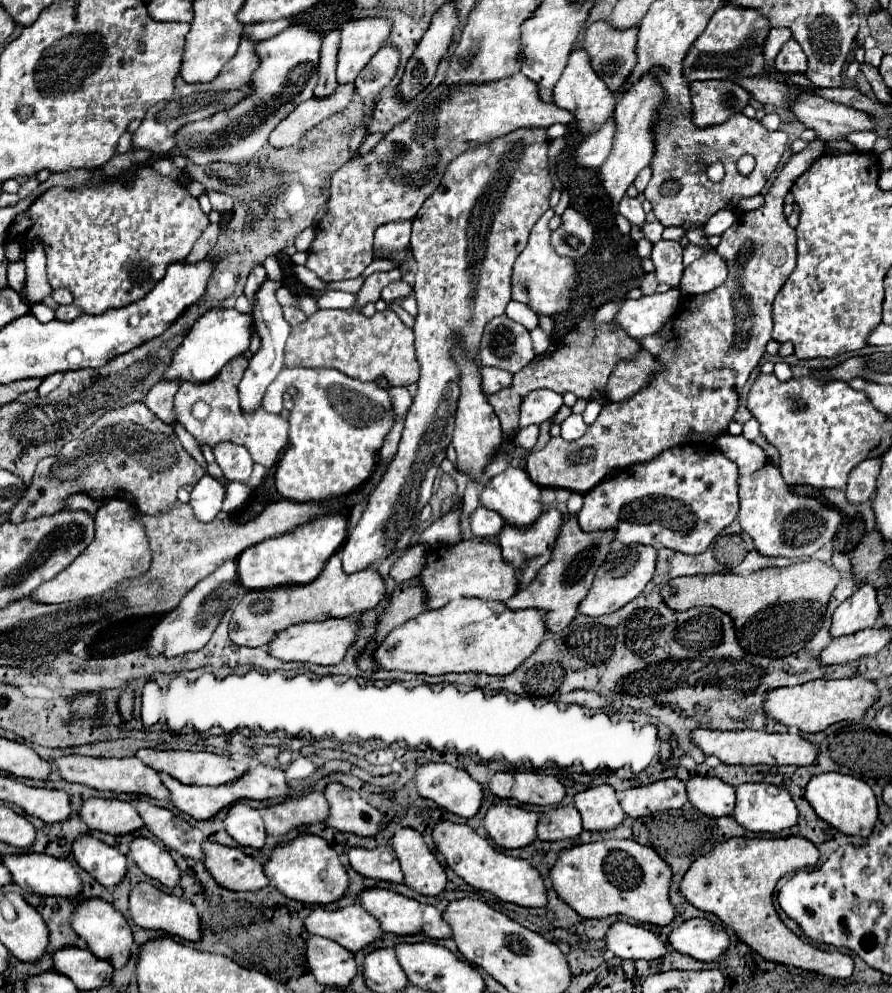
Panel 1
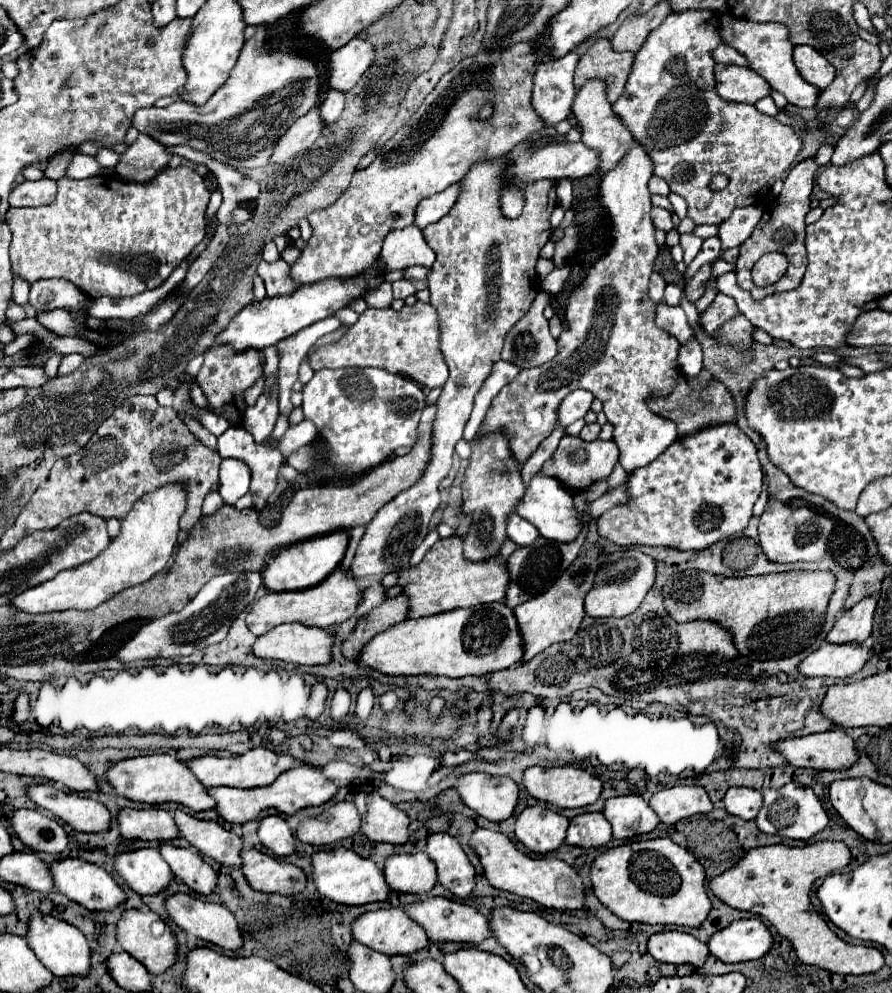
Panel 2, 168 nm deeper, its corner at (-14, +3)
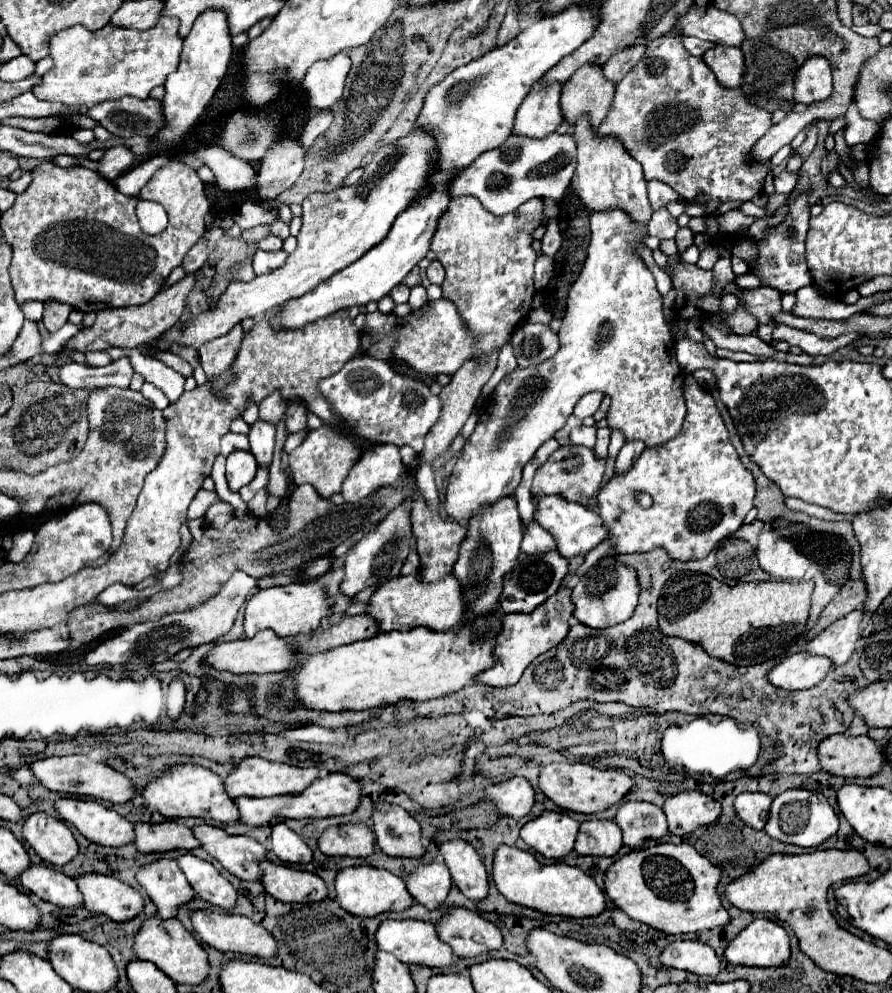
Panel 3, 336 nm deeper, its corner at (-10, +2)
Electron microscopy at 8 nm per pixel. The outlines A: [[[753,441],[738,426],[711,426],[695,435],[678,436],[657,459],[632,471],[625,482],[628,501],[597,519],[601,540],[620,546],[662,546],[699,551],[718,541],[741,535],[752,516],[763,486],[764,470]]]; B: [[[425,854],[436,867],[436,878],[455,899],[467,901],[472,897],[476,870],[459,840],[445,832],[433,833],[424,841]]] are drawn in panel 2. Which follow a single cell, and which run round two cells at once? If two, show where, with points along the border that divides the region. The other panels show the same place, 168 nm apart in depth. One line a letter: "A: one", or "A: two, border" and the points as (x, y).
A: one
B: one

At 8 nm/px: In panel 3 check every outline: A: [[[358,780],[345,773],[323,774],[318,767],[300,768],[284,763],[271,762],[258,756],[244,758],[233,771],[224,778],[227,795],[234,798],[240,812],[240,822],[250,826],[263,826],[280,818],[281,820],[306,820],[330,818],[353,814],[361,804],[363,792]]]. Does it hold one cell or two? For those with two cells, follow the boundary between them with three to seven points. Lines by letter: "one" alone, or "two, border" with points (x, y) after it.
A: two, border (321, 776), (315, 779), (300, 794), (265, 797), (240, 795), (234, 799)

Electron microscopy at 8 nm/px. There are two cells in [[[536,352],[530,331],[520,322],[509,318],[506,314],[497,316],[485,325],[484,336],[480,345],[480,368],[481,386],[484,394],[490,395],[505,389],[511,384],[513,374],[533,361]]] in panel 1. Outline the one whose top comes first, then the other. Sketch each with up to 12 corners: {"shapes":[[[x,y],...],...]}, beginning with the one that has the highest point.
{"shapes":[[[502,314],[485,325],[479,365],[515,374],[535,355],[530,331]],[[480,365],[481,386],[490,395],[511,384],[513,374]]]}

